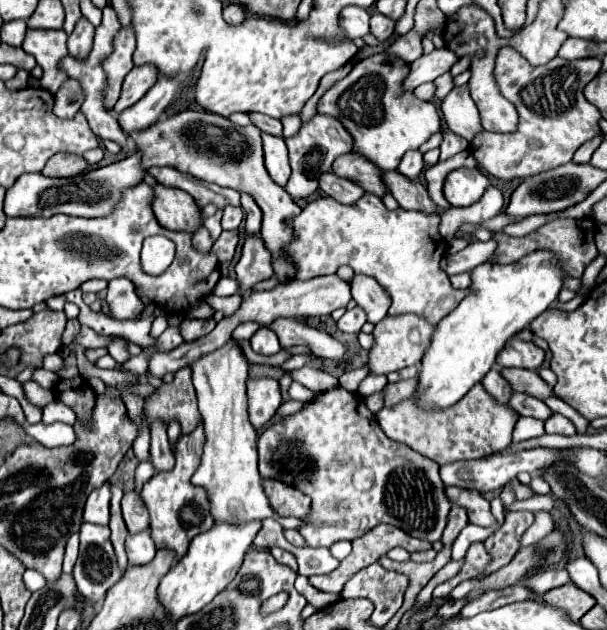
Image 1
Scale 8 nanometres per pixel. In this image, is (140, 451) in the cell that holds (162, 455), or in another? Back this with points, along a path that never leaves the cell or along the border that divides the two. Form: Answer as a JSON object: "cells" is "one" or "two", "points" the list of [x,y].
{"cells":"two","points":[[149,460],[149,450],[151,445],[151,433],[149,432],[150,429]]}

